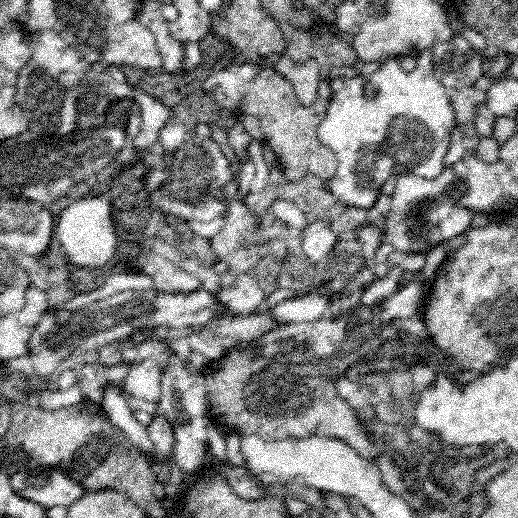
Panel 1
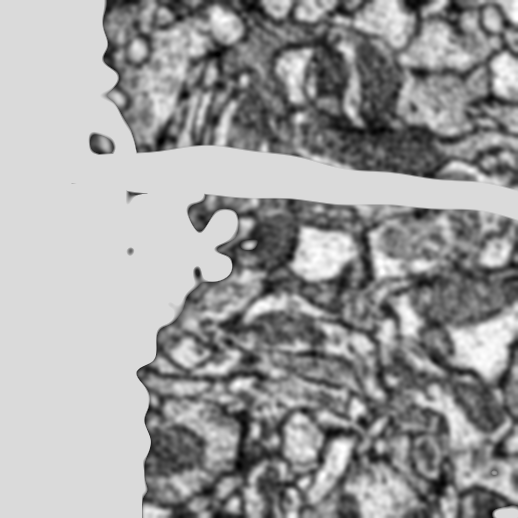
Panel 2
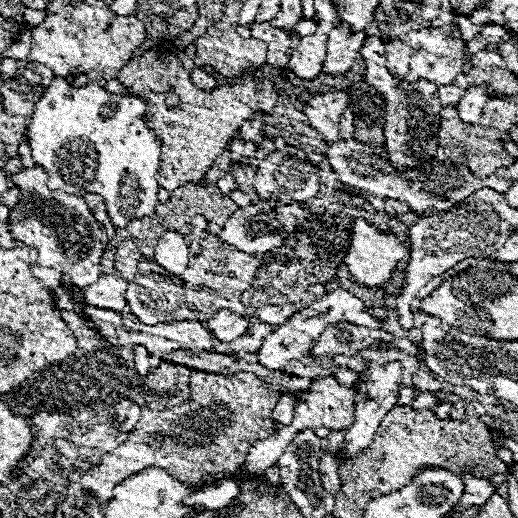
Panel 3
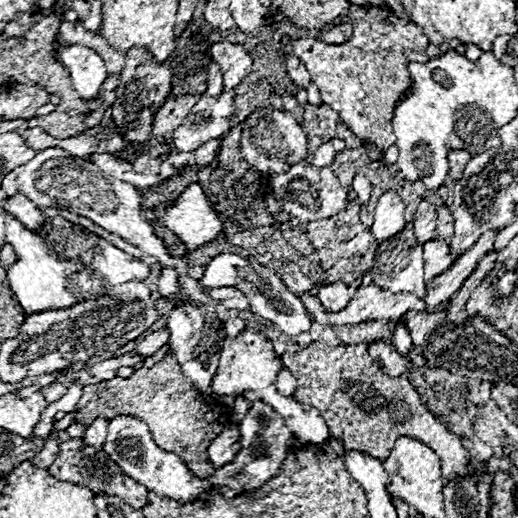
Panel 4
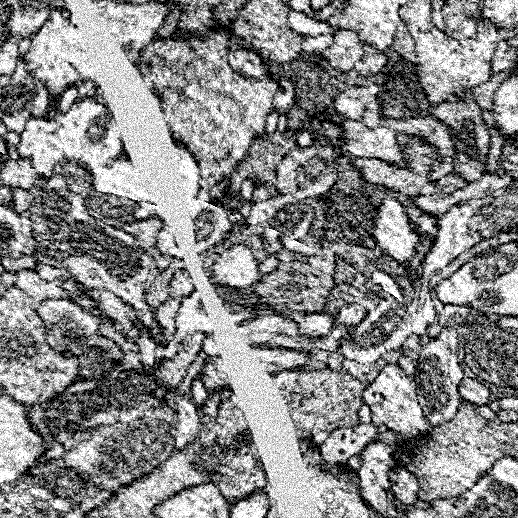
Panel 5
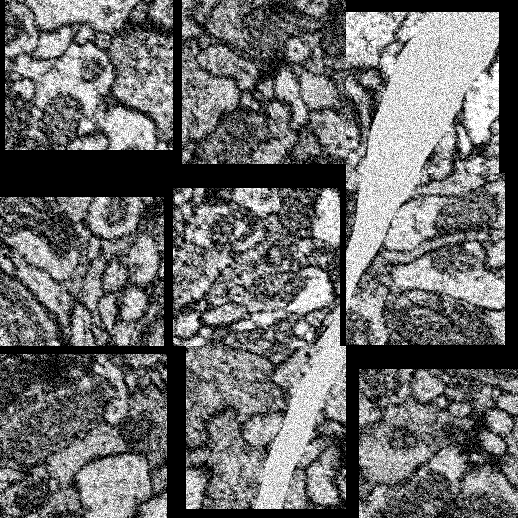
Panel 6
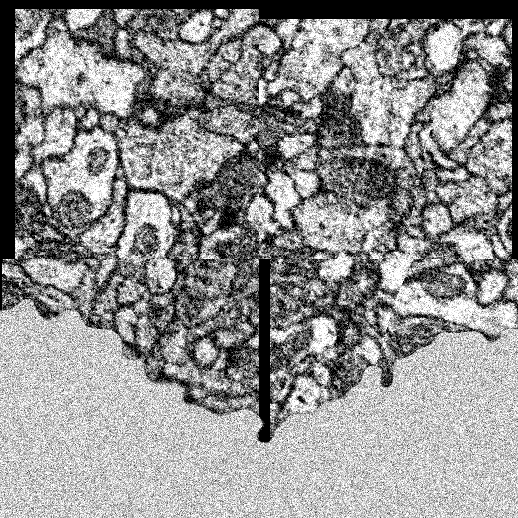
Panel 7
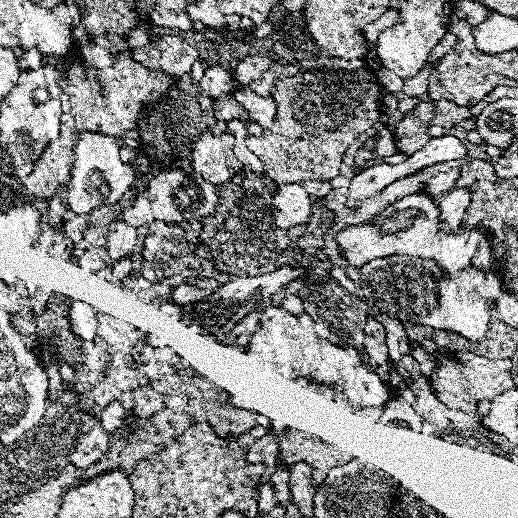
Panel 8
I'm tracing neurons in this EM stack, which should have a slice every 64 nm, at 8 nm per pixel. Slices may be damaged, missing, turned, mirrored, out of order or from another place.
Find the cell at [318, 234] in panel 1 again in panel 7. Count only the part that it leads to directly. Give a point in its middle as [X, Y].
[162, 271]

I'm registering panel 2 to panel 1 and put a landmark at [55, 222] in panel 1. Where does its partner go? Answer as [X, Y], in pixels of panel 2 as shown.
[369, 240]

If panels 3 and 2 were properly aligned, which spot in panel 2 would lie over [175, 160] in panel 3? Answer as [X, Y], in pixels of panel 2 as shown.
[133, 120]

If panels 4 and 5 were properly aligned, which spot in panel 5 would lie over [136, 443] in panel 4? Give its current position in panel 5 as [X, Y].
[497, 490]

